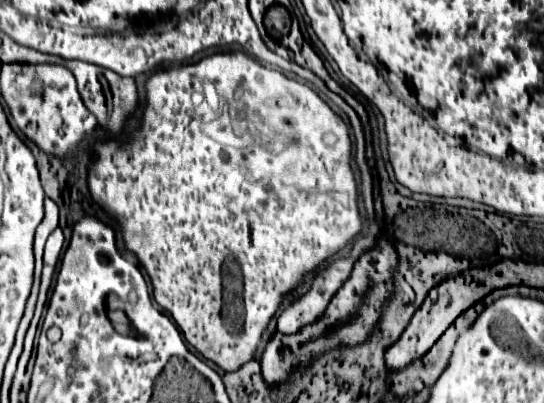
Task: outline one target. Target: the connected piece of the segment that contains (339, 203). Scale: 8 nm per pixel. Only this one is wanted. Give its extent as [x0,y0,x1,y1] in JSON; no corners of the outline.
[88,45,362,371]

